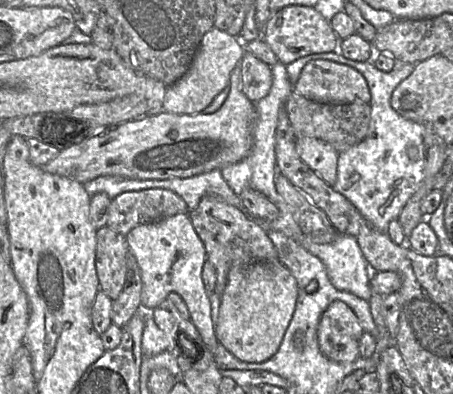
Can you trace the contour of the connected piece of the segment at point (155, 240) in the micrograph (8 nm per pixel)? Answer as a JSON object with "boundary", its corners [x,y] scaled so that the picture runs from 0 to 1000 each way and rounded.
{"boundary":[[[393,541],[336,566],[305,571],[276,602],[311,688],[311,774],[342,782],[373,744],[393,744],[408,764],[419,810],[459,886],[479,883],[479,876],[494,881],[479,858],[466,805],[466,744],[457,739],[446,708],[457,642],[415,541]]]}

